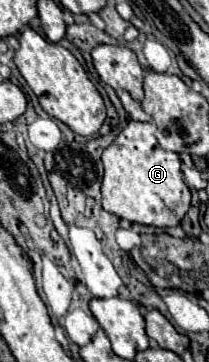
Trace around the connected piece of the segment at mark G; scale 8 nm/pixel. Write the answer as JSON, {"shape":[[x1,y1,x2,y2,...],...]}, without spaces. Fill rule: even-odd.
{"shape":[[129,121,117,139,103,151,103,209,131,223,151,227,177,227,189,211,191,191,183,181,177,153,159,147,155,123]]}

